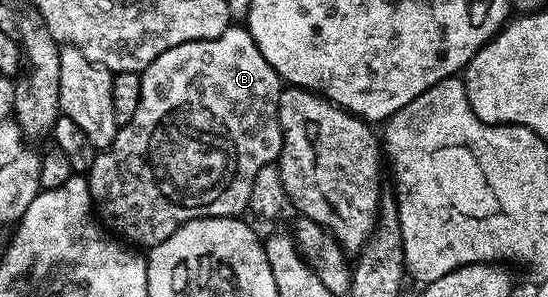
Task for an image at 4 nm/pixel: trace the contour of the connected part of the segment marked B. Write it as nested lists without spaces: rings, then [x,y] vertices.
[[[229,27],[222,35],[209,41],[191,41],[182,43],[178,47],[170,47],[170,51],[162,51],[162,55],[154,59],[154,63],[144,68],[144,72],[140,74],[140,82],[142,83],[142,99],[138,99],[138,111],[134,111],[132,124],[121,125],[117,128],[114,143],[107,149],[97,152],[92,169],[86,174],[88,190],[99,220],[125,242],[136,247],[141,247],[140,245],[151,247],[162,243],[170,235],[174,235],[174,231],[178,231],[180,225],[188,221],[197,221],[199,217],[235,217],[243,214],[248,209],[250,191],[254,187],[254,179],[258,171],[262,171],[262,167],[273,164],[279,158],[282,147],[282,131],[280,130],[282,82],[274,71],[274,67],[270,67],[270,63],[262,59],[262,51],[258,51],[247,28]]]

